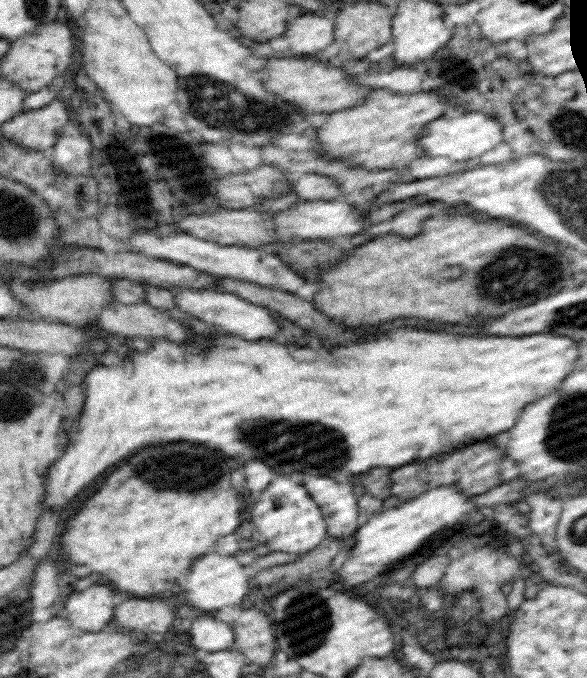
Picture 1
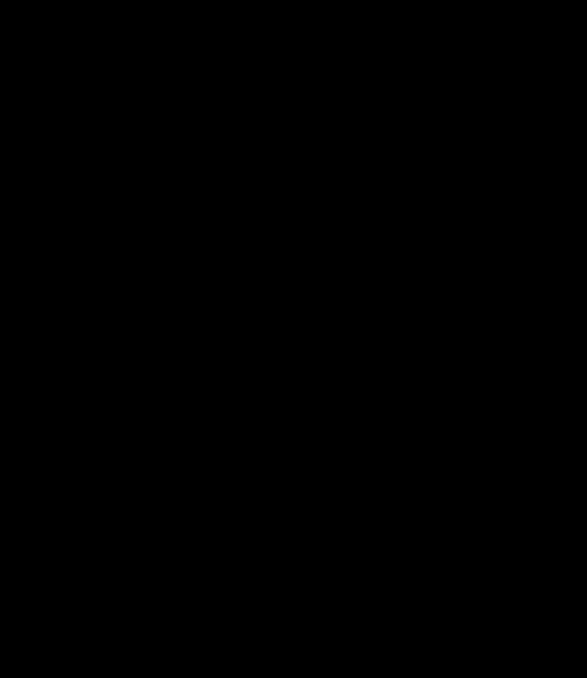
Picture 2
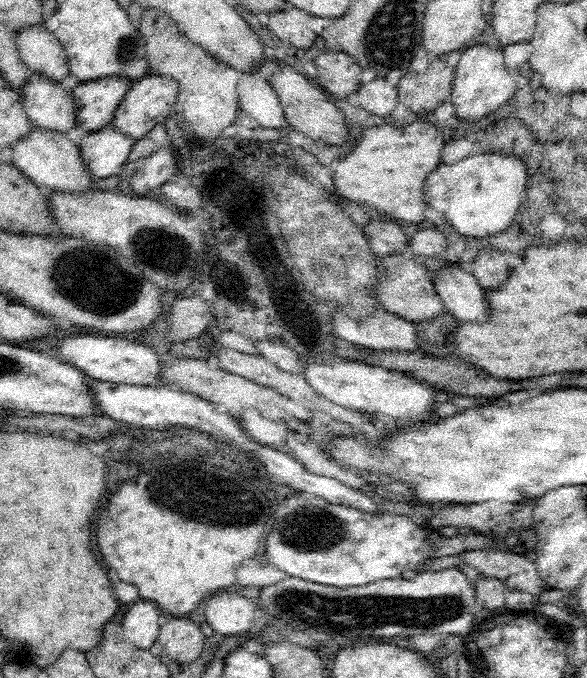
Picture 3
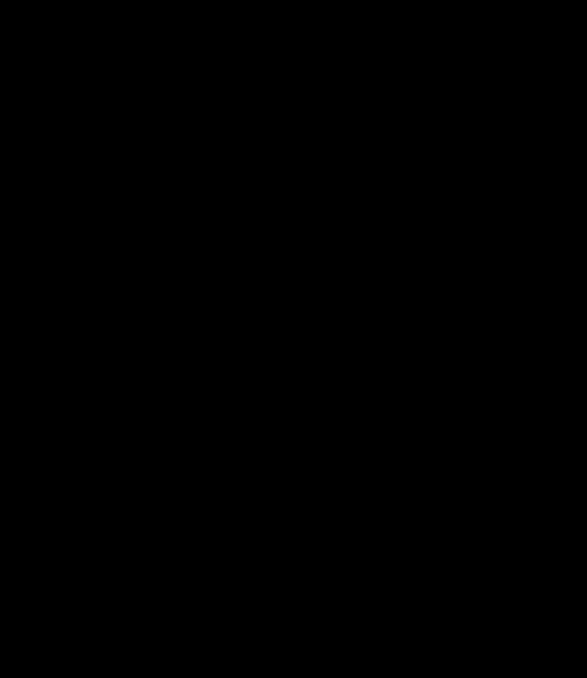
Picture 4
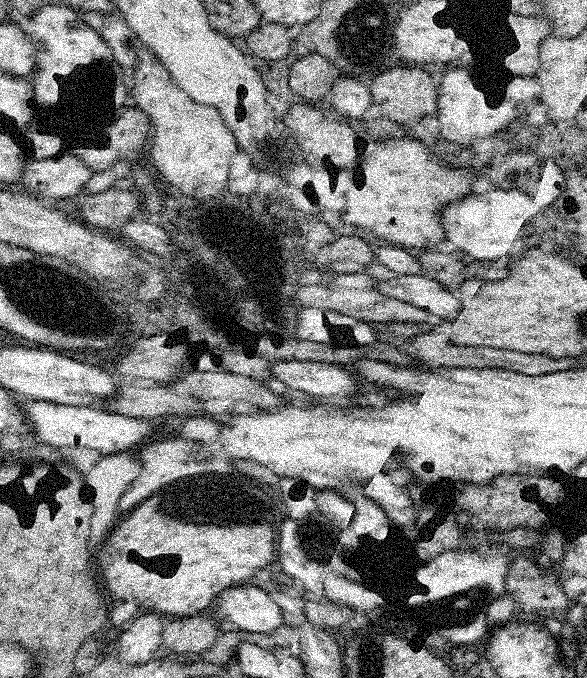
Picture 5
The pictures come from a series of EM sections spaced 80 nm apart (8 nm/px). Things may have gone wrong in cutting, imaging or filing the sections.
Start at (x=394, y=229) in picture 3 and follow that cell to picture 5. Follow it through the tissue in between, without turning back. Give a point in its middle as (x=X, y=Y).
(x=346, y=255)

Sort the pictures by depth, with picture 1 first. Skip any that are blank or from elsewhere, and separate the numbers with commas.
1, 5, 3

